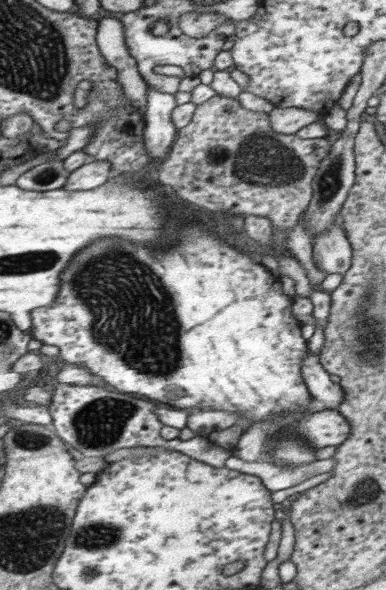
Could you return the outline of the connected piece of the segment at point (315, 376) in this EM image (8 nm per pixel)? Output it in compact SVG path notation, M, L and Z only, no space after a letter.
M315 353L304 360L302 373L312 398L321 400L327 409L338 409L343 401L344 392L340 384L334 384L330 373L321 365L321 357Z

